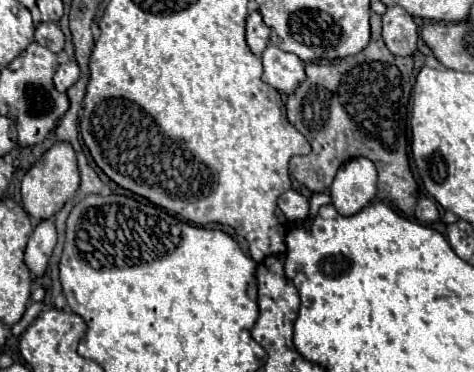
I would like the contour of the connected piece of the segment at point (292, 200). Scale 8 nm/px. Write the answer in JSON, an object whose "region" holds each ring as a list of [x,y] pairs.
{"region":[[[290,189],[290,191],[286,191],[286,193],[280,195],[278,207],[284,211],[284,215],[286,215],[288,221],[306,219],[308,217],[308,209],[310,209],[308,199],[302,193],[294,191],[294,189]]]}

